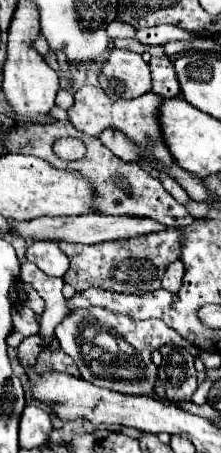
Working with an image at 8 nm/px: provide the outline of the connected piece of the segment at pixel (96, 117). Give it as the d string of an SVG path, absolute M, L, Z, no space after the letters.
M83 87L75 93L75 103L73 107L67 111L69 115L69 121L83 133L87 135L93 135L93 137L99 137L101 131L105 131L107 127L113 127L113 129L119 129L123 131L139 149L141 153L149 155L151 159L159 161L161 165L173 165L173 157L163 141L163 135L161 135L161 127L159 127L159 119L157 119L157 109L159 105L163 103L163 97L155 95L153 91L137 97L137 99L119 99L119 101L111 101L103 91L101 87Z

